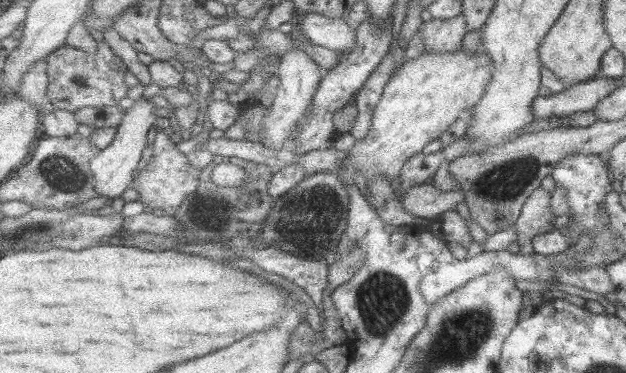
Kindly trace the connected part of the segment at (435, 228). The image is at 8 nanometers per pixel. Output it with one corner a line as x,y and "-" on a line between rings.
453,209
445,210
437,217
429,219
425,228
432,236
438,236
447,247
449,244
460,244
467,249
473,242
466,220

